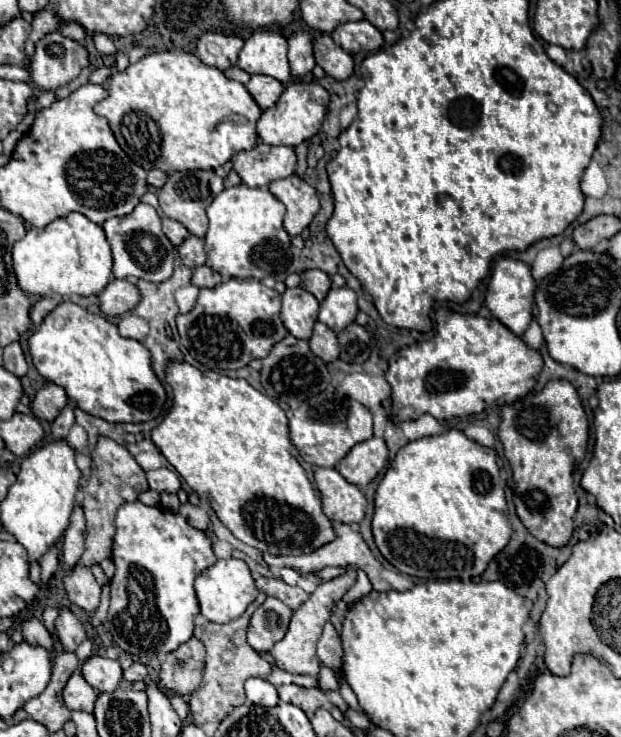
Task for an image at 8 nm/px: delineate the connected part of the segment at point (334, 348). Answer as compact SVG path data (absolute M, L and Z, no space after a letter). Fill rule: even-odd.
M316 322L314 326L314 334L310 338L310 350L322 358L324 362L332 362L338 358L338 340L336 340L336 332L330 330L326 324Z

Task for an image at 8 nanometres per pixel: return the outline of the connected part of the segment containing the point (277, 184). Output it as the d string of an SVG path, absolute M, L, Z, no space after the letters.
M296 174L282 180L274 180L270 184L270 192L286 206L284 228L290 236L298 236L302 228L306 228L320 210L316 190Z

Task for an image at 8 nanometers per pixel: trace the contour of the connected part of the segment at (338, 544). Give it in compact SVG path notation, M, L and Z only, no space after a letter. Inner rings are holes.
M334 522L334 532L336 532L336 538L334 538L330 544L318 548L318 550L312 552L312 554L304 554L304 556L272 556L272 554L264 554L264 562L266 562L268 566L272 566L272 568L288 566L288 568L294 568L294 570L298 570L298 572L302 572L302 574L312 574L312 572L322 570L322 568L326 568L326 566L358 566L360 570L366 572L366 576L370 578L370 584L372 584L374 590L378 590L378 592L390 590L392 586L380 578L382 564L376 560L376 556L372 554L372 550L370 550L368 544L364 542L362 534L356 532L356 530L352 530L352 526L348 526L348 524L336 524L336 522Z

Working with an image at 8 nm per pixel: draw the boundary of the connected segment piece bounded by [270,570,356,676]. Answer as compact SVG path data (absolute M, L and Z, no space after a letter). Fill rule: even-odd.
M346 570L342 576L334 578L334 580L328 580L328 582L322 582L312 594L310 598L292 614L292 620L290 620L290 626L288 626L288 632L286 636L274 644L272 648L272 656L276 658L278 666L290 674L308 674L308 676L318 676L318 670L320 670L320 662L316 658L316 642L318 638L322 636L322 628L324 624L330 620L330 614L332 614L332 608L334 604L350 590L350 586L356 582L356 572L354 570Z

